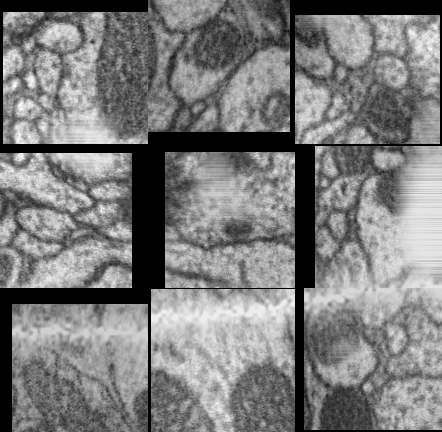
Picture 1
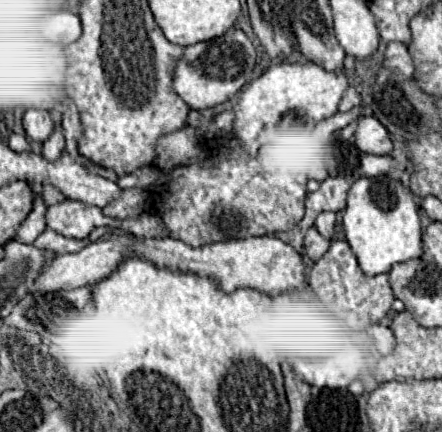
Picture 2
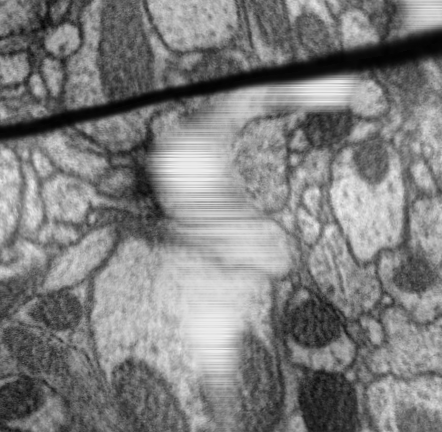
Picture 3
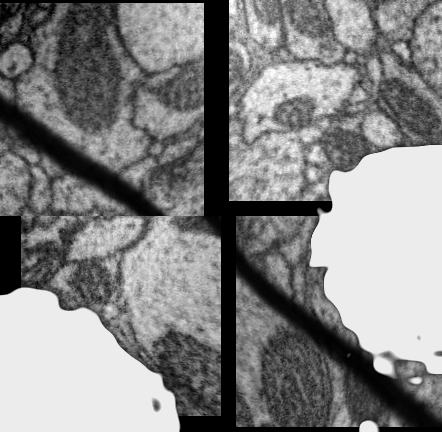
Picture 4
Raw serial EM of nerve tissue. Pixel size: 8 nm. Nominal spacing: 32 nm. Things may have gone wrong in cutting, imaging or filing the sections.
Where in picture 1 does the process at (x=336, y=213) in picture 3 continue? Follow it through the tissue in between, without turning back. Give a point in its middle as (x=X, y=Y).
(x=393, y=222)

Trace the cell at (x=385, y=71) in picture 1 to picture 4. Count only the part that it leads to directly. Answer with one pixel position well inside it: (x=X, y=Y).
(x=400, y=48)

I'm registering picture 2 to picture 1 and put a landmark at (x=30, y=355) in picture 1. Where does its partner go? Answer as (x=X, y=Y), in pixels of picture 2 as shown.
(x=13, y=335)

